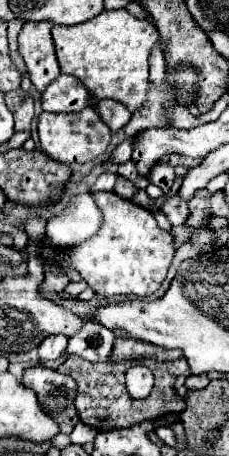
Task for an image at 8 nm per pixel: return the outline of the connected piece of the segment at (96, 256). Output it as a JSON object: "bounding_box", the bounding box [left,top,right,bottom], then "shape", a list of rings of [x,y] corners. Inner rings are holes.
{"bounding_box":[72,191,174,297],"shape":[[[98,191],[94,193],[94,199],[104,213],[104,225],[94,237],[72,247],[72,267],[102,297],[144,297],[154,293],[162,285],[174,257],[172,233],[158,227],[154,211],[136,205],[134,201],[122,199],[114,191]]]}

